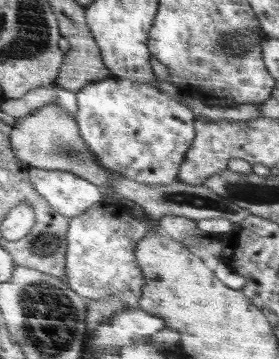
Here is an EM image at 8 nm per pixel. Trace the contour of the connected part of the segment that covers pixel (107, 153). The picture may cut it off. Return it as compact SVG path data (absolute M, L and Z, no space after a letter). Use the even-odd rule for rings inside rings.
M114 77L86 84L78 94L81 107L76 119L80 122L82 139L108 173L149 186L179 182L180 166L196 136L196 116L189 107L157 87Z

